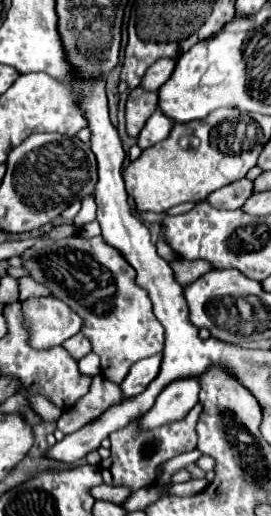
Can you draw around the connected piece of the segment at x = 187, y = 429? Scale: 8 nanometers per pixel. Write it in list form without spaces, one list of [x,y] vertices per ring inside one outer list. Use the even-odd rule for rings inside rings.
[[[195,405],[189,415],[183,421],[169,423],[161,429],[153,429],[149,433],[137,433],[137,423],[127,425],[125,429],[111,433],[111,455],[102,460],[100,469],[104,483],[109,483],[113,487],[127,487],[131,491],[149,487],[155,483],[155,467],[179,453],[193,451],[197,447],[197,435],[195,435],[195,423],[201,413],[201,405]]]

